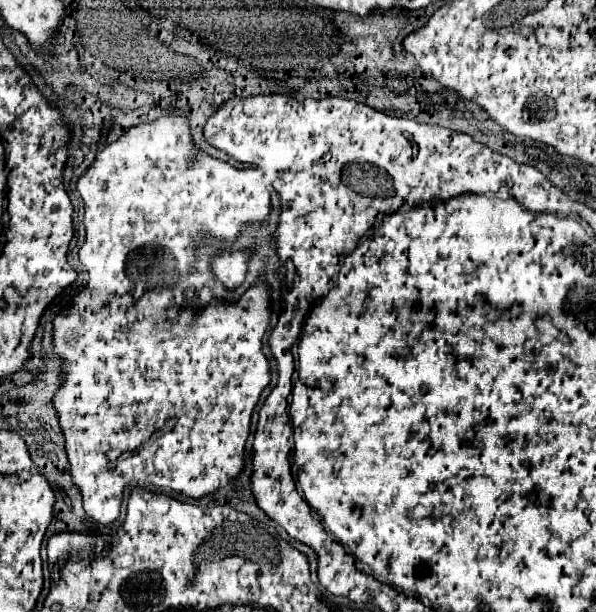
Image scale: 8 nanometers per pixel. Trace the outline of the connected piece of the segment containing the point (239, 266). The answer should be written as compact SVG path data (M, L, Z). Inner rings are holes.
M221 252L213 260L211 270L215 272L215 276L219 276L219 282L235 290L245 278L245 270L247 270L245 264L247 264L247 252Z

